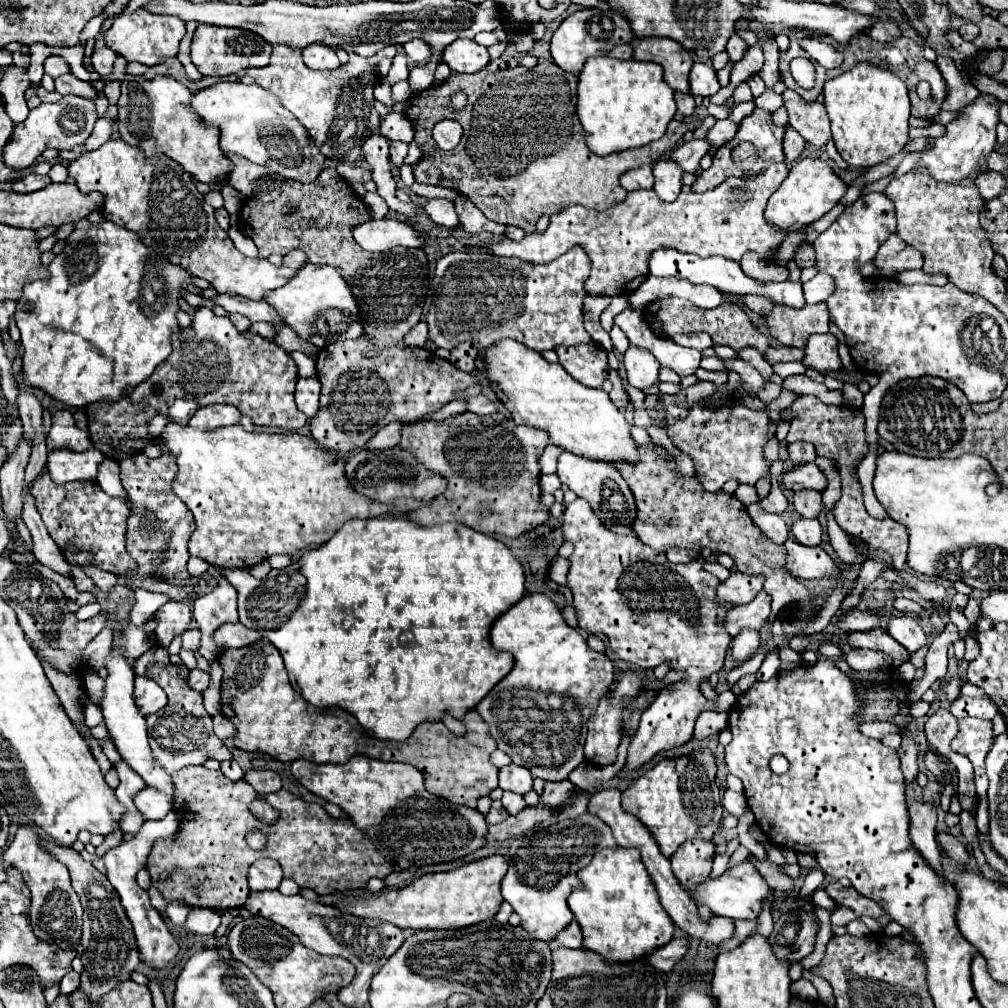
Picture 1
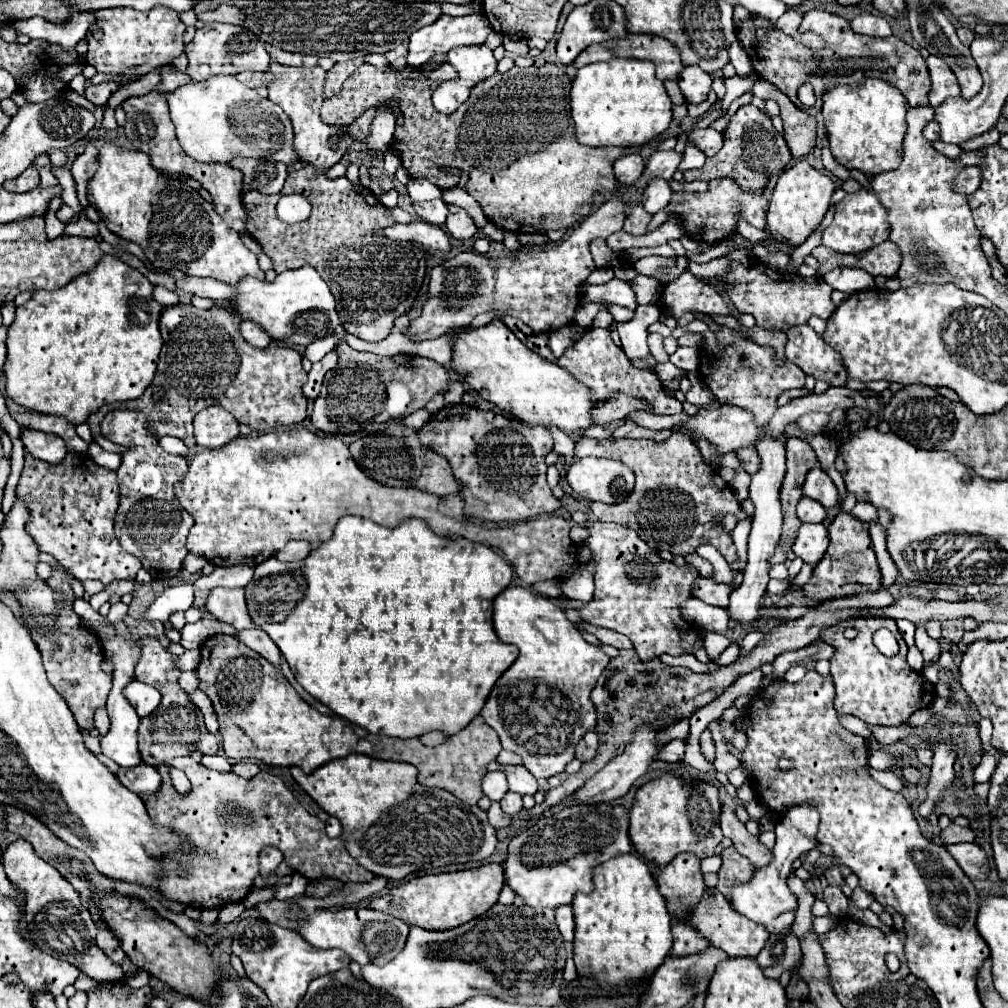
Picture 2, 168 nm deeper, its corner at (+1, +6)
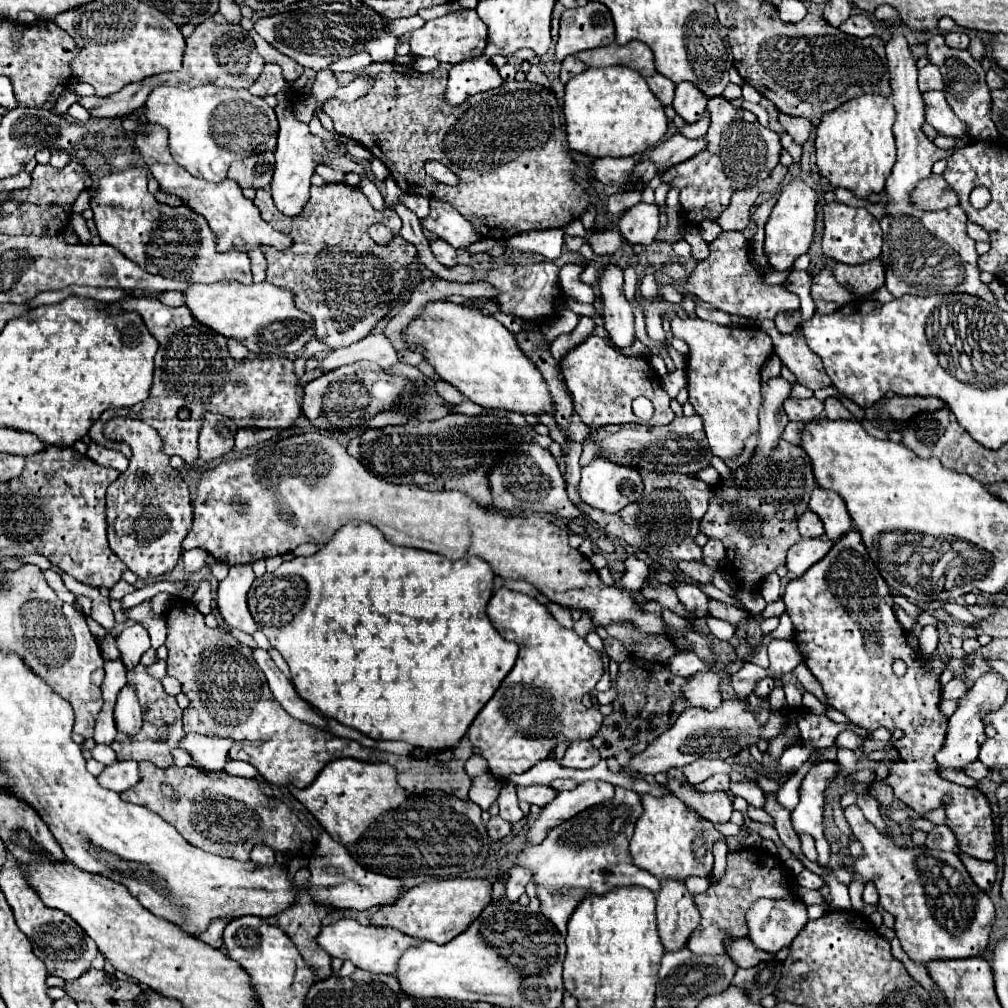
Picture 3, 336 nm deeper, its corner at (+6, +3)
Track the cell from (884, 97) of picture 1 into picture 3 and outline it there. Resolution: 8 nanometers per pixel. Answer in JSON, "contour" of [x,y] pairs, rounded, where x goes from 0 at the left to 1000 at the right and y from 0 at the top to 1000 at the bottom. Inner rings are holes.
{"contour":[[[856,93],[840,99],[832,107],[818,111],[811,125],[811,167],[830,187],[842,187],[848,194],[858,196],[878,187],[878,179],[888,161],[888,137],[884,125],[888,121],[886,103],[872,93]]]}

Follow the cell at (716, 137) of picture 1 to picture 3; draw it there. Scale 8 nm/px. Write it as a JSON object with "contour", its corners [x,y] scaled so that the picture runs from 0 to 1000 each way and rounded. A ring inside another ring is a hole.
{"contour":[[[672,131],[664,139],[648,145],[644,151],[644,159],[648,159],[652,163],[654,171],[658,171],[660,167],[674,163],[674,161],[680,161],[682,157],[688,157],[697,149],[699,149],[697,135],[686,139],[686,137],[680,137],[676,131]]]}

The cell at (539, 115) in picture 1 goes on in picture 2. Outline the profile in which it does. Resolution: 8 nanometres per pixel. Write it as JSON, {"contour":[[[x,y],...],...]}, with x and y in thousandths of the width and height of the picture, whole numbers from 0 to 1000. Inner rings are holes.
{"contour":[[[438,63],[437,66],[429,68],[429,66],[403,66],[399,70],[391,70],[391,68],[383,68],[383,70],[377,70],[369,64],[357,64],[341,82],[341,88],[335,96],[329,96],[329,98],[323,98],[321,104],[319,104],[319,120],[321,122],[327,122],[327,124],[347,124],[351,122],[361,110],[365,110],[367,106],[385,106],[385,110],[393,116],[393,130],[391,130],[391,140],[387,142],[387,148],[393,150],[393,154],[397,156],[397,162],[401,164],[401,168],[405,170],[405,174],[409,178],[425,178],[427,182],[431,182],[433,186],[437,188],[448,188],[448,186],[454,186],[456,178],[448,178],[444,172],[438,172],[435,166],[440,166],[440,164],[446,164],[446,166],[454,166],[458,170],[462,170],[466,174],[464,178],[464,191],[474,199],[474,203],[480,207],[482,215],[486,221],[490,221],[492,225],[496,227],[502,227],[502,229],[510,229],[510,231],[544,231],[548,227],[560,227],[560,225],[565,225],[569,221],[573,221],[573,215],[579,215],[577,213],[577,203],[585,203],[589,193],[595,191],[595,193],[601,193],[601,191],[613,191],[611,189],[611,176],[607,172],[607,162],[621,154],[621,152],[633,152],[637,146],[581,146],[581,144],[575,144],[571,140],[571,134],[569,134],[569,120],[565,116],[565,76],[560,72],[558,64],[542,64],[542,78],[540,76],[530,76],[530,78],[524,78],[522,70],[516,68],[516,66],[508,66],[506,70],[502,72],[490,72],[486,78],[482,80],[476,80],[464,100],[460,104],[454,106],[454,110],[446,112],[446,114],[438,114],[435,112],[431,106],[429,106],[429,90],[437,84],[437,80],[444,80],[444,78],[450,78],[452,76],[452,70],[446,63]]]}

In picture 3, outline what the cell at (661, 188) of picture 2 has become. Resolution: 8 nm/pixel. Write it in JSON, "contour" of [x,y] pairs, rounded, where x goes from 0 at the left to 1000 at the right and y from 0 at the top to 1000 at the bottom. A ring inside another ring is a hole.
{"contour":[[[634,200],[624,206],[620,214],[614,218],[616,232],[626,242],[646,242],[654,228],[654,206],[652,202]]]}

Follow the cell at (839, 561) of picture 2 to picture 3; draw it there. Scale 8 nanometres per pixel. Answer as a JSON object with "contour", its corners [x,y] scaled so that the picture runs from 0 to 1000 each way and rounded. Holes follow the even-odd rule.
{"contour":[[[848,524],[836,530],[816,556],[781,579],[777,597],[791,625],[789,637],[799,649],[801,663],[814,677],[820,698],[858,724],[878,720],[884,726],[898,726],[898,730],[888,736],[892,750],[880,770],[880,778],[888,790],[910,808],[938,802],[938,817],[949,827],[953,845],[971,853],[985,853],[985,812],[979,792],[971,784],[936,774],[930,768],[932,760],[926,756],[926,748],[938,734],[939,716],[932,704],[934,653],[930,649],[928,667],[914,663],[914,651],[900,641],[900,629],[884,605],[886,593],[882,581],[862,554],[854,530]],[[890,653],[900,659],[896,671],[884,669],[884,659]],[[938,790],[943,790],[941,798],[936,798]]]}

